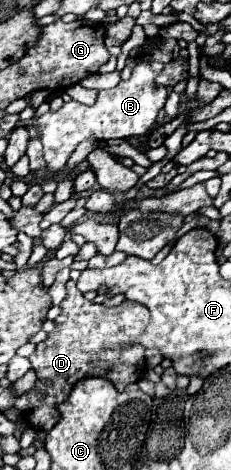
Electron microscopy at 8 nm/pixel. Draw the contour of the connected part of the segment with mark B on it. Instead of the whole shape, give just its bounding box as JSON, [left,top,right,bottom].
[28,43,172,173]

